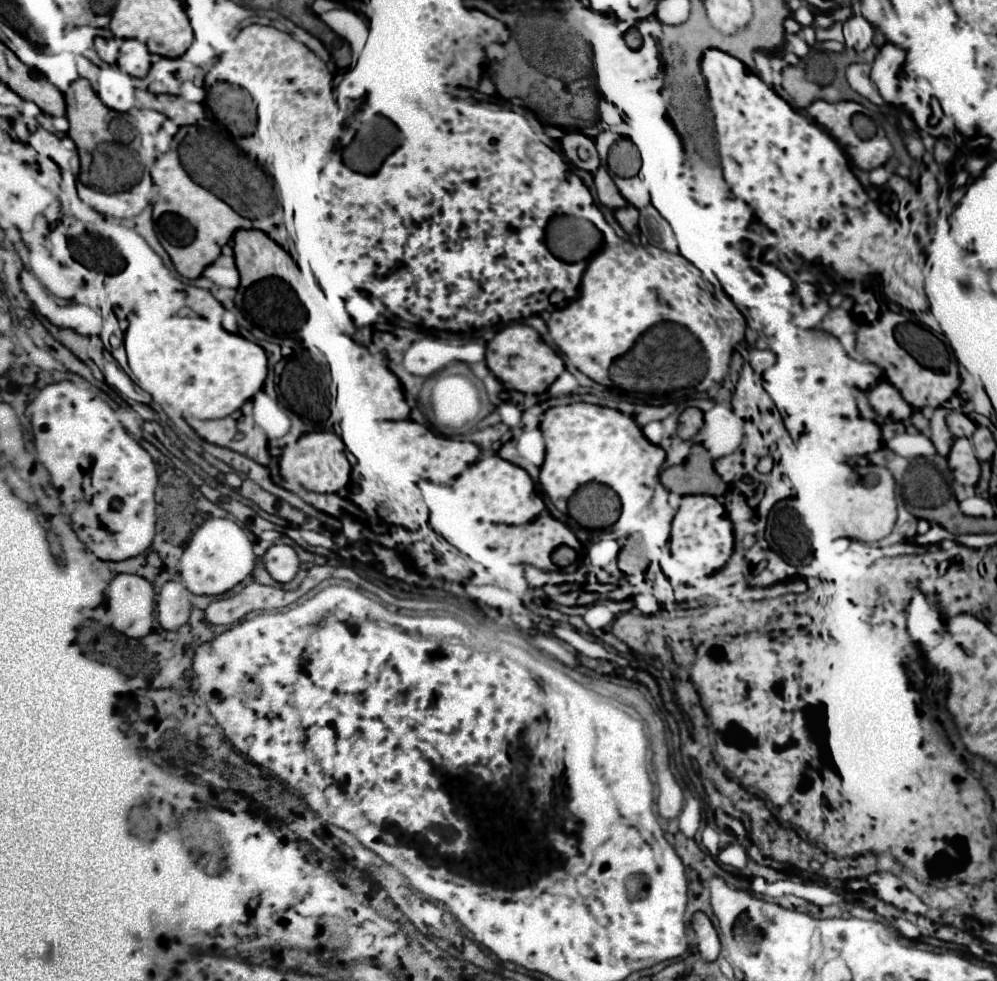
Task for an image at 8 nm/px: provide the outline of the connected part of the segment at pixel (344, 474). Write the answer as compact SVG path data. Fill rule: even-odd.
M306 433L296 443L286 445L280 457L280 473L286 481L296 481L308 491L336 493L350 481L350 463L346 459L344 441L336 433Z

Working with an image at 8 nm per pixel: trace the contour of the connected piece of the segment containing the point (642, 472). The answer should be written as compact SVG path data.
M592 403L560 405L544 413L540 431L546 441L540 485L562 513L566 513L568 497L588 481L604 483L620 495L624 511L622 517L646 509L666 455L662 447L644 437L642 429L630 415Z

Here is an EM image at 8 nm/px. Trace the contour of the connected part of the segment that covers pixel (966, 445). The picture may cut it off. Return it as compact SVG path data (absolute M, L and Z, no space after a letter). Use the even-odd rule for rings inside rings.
M962 437L962 439L954 441L952 451L948 455L948 463L950 463L954 479L960 485L972 487L972 485L978 483L978 479L980 479L980 463L978 463L978 459L974 455L974 447L972 447L970 439Z

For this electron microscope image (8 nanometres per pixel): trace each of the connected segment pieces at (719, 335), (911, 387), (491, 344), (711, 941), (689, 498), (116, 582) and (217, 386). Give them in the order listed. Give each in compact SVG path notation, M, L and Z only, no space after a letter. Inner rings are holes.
M626 241L602 247L600 253L590 259L584 271L578 297L568 307L557 308L551 314L548 329L554 343L558 345L558 351L562 351L574 367L578 367L596 383L610 387L608 369L612 361L626 353L638 335L652 327L652 323L660 323L660 319L684 323L684 327L688 327L700 343L740 343L744 339L746 321L742 313L732 303L726 303L726 307L716 303L706 291L702 291L706 303L702 301L700 293L688 291L688 287L684 287L684 283L680 283L672 271L664 271L664 259L668 255L670 253L660 249L630 247ZM708 303L714 309L706 307ZM714 315L720 317L722 323L728 323L722 325ZM732 319L742 319L742 323L734 323Z
M886 311L880 313L878 319L870 325L862 325L856 331L856 351L872 361L874 365L878 365L884 371L884 377L904 395L904 399L908 399L908 403L916 409L922 409L926 405L930 407L940 407L942 403L946 403L958 389L960 385L960 373L958 373L958 365L952 365L950 369L946 369L946 373L934 373L926 367L922 367L918 361L914 361L894 339L894 327L896 323L900 323L904 317L900 313L894 311Z
M517 322L496 333L496 337L486 343L486 365L498 379L522 393L544 393L564 371L562 357L542 343L532 327Z
M696 913L692 917L692 929L696 931L698 951L700 951L702 959L714 961L720 955L720 941L718 941L718 933L716 933L712 921L704 913Z
M686 495L686 497L682 497L682 503L672 521L670 553L664 555L664 559L660 559L658 563L660 563L662 573L670 579L672 585L690 583L696 577L708 577L708 575L714 575L716 571L720 571L726 565L726 561L730 559L732 551L734 551L734 529L732 529L732 521L728 519L726 509L712 495Z
M120 573L106 589L106 607L112 617L112 627L128 637L144 637L152 631L152 611L154 611L154 587L140 575Z
M184 307L176 313L179 317L170 317L166 321L154 323L130 315L124 345L128 353L128 365L132 369L132 381L140 385L146 393L150 393L154 401L168 403L174 409L186 411L198 419L222 419L224 415L238 411L248 399L252 399L262 389L268 375L268 359L258 343L224 331L223 314L220 319L202 319L196 317L200 315L194 313L190 307Z

